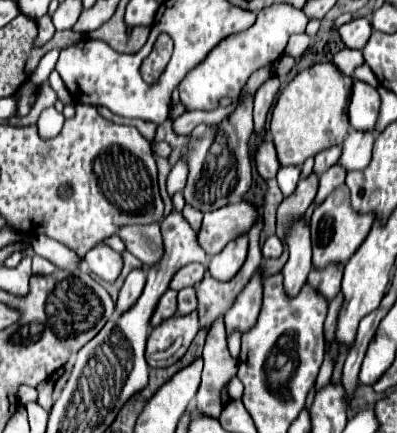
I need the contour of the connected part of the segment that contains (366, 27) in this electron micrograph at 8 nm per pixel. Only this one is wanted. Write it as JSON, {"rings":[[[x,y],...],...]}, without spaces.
{"rings":[[[355,18],[349,24],[343,24],[338,32],[341,34],[341,40],[345,42],[347,48],[363,50],[367,40],[371,38],[373,28],[371,28],[371,22],[367,18]]]}

